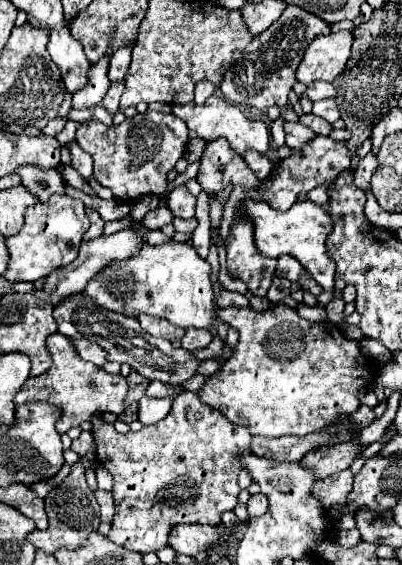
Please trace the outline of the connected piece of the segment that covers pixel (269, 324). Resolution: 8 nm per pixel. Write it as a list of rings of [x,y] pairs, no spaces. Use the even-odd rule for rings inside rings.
[[[277,306],[269,312],[253,312],[251,308],[221,308],[215,314],[221,322],[239,332],[239,342],[233,356],[213,374],[205,378],[199,390],[199,400],[219,410],[233,424],[247,428],[251,434],[279,438],[279,436],[303,436],[315,430],[323,430],[339,414],[351,414],[361,404],[357,390],[373,384],[375,370],[367,368],[369,362],[361,354],[359,342],[353,342],[341,334],[339,328],[319,322],[303,320],[293,308]]]

